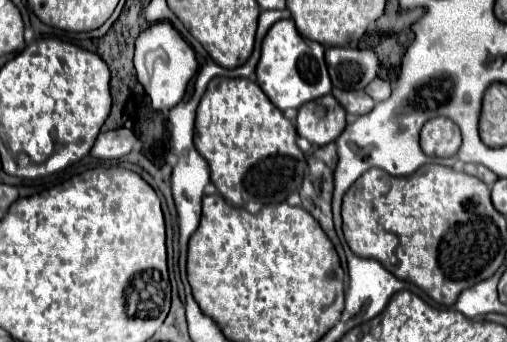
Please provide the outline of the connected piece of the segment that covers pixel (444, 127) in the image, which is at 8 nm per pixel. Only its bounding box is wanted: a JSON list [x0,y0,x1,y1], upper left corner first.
[421,116,461,158]

